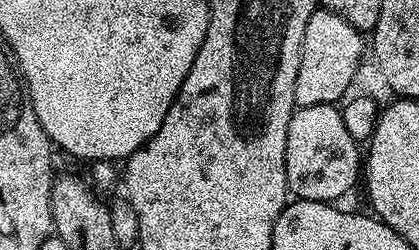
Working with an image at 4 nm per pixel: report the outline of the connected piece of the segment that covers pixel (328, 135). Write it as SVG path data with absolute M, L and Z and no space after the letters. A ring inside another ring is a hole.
M334 103L298 108L289 121L285 141L287 190L295 199L334 204L350 193L361 179L361 147L349 137L342 110Z

